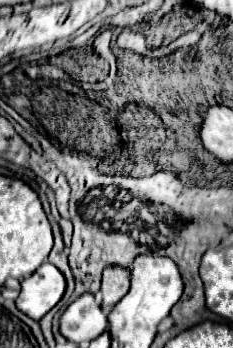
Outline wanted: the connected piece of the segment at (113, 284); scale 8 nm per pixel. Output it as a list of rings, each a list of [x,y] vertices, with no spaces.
[[[112,264],[104,268],[102,274],[102,288],[98,292],[98,296],[102,296],[102,306],[116,306],[118,300],[122,300],[122,296],[126,296],[126,292],[130,290],[130,272],[124,266]]]

